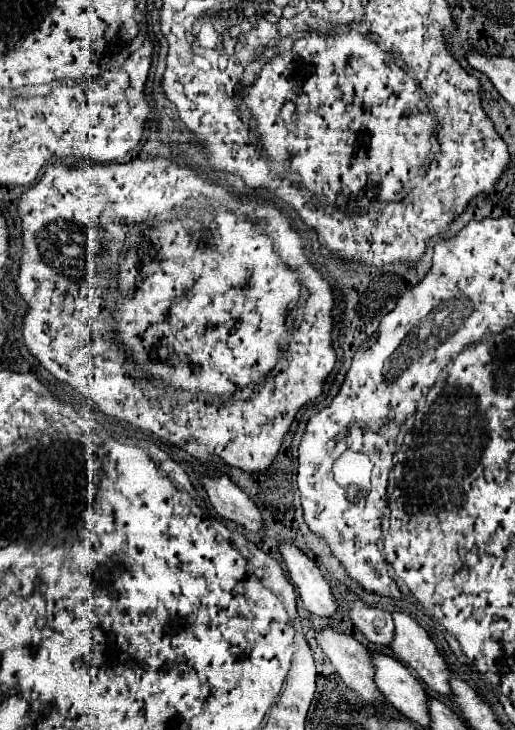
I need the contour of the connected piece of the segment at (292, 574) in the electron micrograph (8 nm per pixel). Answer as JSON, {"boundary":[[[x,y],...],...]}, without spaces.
{"boundary":[[[283,540],[279,544],[279,552],[289,568],[289,578],[301,594],[305,608],[317,616],[333,616],[337,612],[337,602],[317,564],[291,540]]]}

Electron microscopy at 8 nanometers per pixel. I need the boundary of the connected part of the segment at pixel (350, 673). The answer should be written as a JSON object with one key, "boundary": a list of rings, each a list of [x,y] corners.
{"boundary":[[[323,626],[317,634],[317,644],[331,660],[341,680],[365,702],[377,704],[383,700],[373,682],[373,666],[367,648],[361,646],[351,634],[337,630],[335,626]]]}

